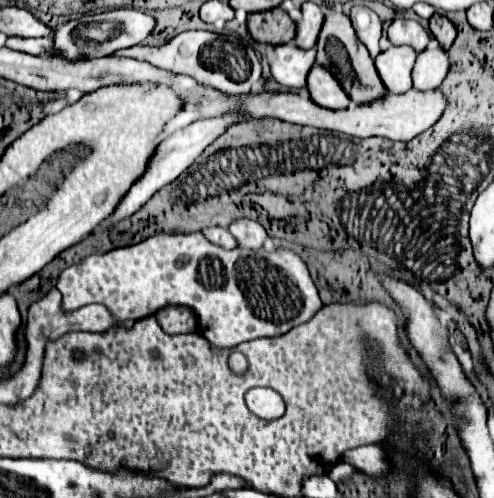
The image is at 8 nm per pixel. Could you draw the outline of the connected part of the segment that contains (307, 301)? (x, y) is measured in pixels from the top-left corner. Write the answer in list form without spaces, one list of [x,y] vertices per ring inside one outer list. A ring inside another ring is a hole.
[[[202,232],[154,234],[132,246],[122,246],[104,254],[90,254],[76,266],[68,266],[66,270],[62,270],[56,288],[62,292],[64,312],[72,312],[86,304],[102,304],[116,320],[155,315],[169,304],[188,306],[198,314],[200,334],[218,348],[234,348],[240,342],[256,340],[262,336],[280,336],[294,326],[308,322],[322,308],[318,290],[308,274],[304,260],[292,250],[226,250],[218,244],[212,244]]]

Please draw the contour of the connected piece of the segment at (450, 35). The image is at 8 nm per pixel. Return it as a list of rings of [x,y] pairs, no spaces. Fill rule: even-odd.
[[[434,14],[434,16],[430,18],[430,32],[432,32],[432,36],[440,42],[442,50],[448,50],[448,48],[452,46],[454,38],[456,38],[456,28],[454,28],[454,24],[452,24],[448,18],[440,16],[440,14]]]

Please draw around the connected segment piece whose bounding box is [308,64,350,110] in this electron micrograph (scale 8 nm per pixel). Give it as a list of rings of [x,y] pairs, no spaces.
[[[318,64],[312,68],[308,76],[308,90],[312,100],[322,108],[342,110],[342,108],[348,108],[350,104],[350,98],[344,94],[342,88],[340,88],[340,96],[332,96],[332,74]]]

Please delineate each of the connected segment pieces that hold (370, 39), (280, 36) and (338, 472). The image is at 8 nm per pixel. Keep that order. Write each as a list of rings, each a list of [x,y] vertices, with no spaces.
[[[354,6],[352,12],[350,12],[350,22],[352,22],[352,28],[356,30],[356,36],[360,38],[360,42],[368,48],[370,56],[376,58],[378,52],[380,52],[378,40],[380,40],[380,34],[382,34],[380,18],[370,8]]]
[[[282,8],[256,12],[248,16],[248,32],[256,42],[288,44],[296,34],[296,24]]]
[[[336,464],[336,466],[332,468],[332,472],[330,472],[330,478],[332,478],[334,482],[340,482],[340,480],[350,478],[352,472],[356,472],[354,466],[350,466],[350,464]]]

